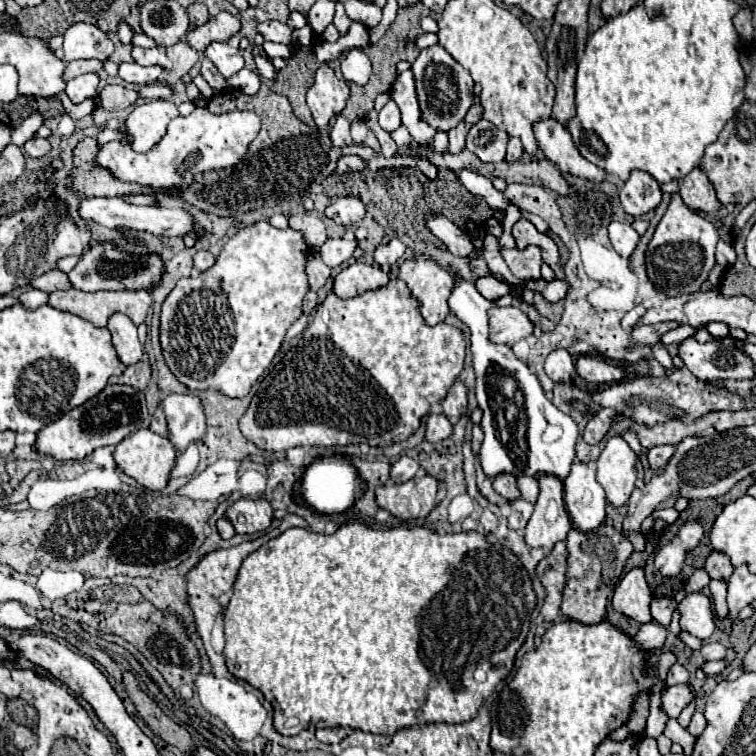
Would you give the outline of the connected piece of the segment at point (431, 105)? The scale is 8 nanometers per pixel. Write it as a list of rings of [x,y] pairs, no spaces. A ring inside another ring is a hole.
[[[439,44],[421,50],[421,54],[413,62],[411,70],[415,74],[417,94],[419,94],[419,102],[423,106],[423,118],[427,118],[427,122],[431,122],[431,126],[435,130],[449,132],[453,126],[457,126],[465,118],[469,106],[473,104],[471,74],[457,60],[453,60],[453,56]]]

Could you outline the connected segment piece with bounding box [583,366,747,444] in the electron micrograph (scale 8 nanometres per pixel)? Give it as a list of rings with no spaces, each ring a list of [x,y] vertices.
[[[685,366],[683,368],[673,368],[671,374],[665,374],[663,378],[653,378],[653,376],[639,376],[633,380],[623,380],[607,390],[595,392],[595,402],[601,404],[601,410],[589,418],[583,440],[587,444],[597,444],[609,430],[611,420],[615,414],[625,414],[635,418],[637,422],[643,422],[645,426],[653,426],[659,422],[667,422],[669,418],[683,418],[685,422],[695,420],[701,414],[707,414],[711,410],[741,410],[747,406],[745,398],[723,390],[713,390],[711,384],[695,378]]]

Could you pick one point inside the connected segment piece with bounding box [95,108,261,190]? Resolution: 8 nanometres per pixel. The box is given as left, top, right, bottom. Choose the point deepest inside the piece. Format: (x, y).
(202, 141)

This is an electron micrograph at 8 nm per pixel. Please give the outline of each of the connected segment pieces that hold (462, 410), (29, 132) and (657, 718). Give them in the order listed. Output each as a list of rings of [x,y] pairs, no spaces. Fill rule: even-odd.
[[[455,380],[455,384],[447,392],[447,398],[441,404],[443,414],[449,420],[457,420],[459,416],[467,414],[467,386],[461,380]]]
[[[31,114],[29,118],[25,118],[23,120],[23,124],[19,124],[17,128],[13,128],[13,132],[11,132],[11,142],[15,144],[15,146],[23,147],[23,144],[27,142],[27,140],[31,140],[35,134],[37,134],[37,128],[41,128],[41,114]]]
[[[657,690],[653,694],[649,694],[649,700],[651,700],[651,714],[647,718],[647,736],[653,736],[653,738],[659,738],[667,726],[667,720],[669,716],[665,714],[665,710],[661,708],[661,696],[663,696],[665,690]]]

